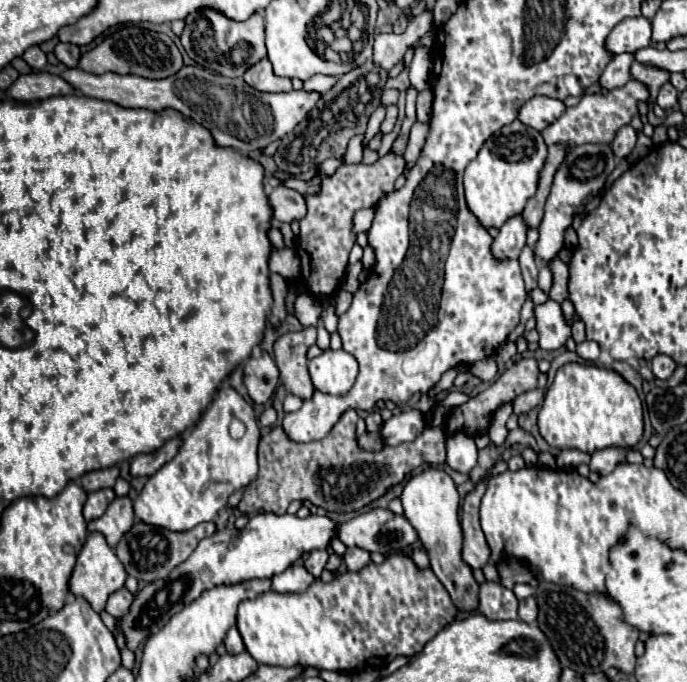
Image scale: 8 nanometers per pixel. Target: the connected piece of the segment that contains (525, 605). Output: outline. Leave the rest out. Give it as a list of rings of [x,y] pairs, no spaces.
[[[528,597],[524,601],[520,601],[520,609],[518,609],[518,617],[526,623],[536,623],[538,617],[538,605],[534,597]]]

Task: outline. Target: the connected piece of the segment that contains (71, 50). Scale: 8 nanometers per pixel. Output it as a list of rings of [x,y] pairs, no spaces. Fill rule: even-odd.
[[[58,43],[54,47],[54,55],[58,61],[62,61],[66,67],[74,67],[78,65],[78,55],[80,55],[80,49],[78,45],[74,43]]]

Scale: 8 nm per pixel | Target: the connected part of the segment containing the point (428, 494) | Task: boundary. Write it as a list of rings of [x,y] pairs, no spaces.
[[[430,467],[406,483],[402,505],[406,519],[416,529],[418,539],[430,557],[430,569],[450,593],[456,609],[466,613],[478,611],[478,583],[472,575],[470,565],[462,561],[462,527],[458,517],[460,495],[456,491],[456,483],[450,479],[448,473]]]

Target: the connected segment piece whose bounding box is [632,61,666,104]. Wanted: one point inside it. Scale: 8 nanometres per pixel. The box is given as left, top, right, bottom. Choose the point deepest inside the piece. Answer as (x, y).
(654, 77)

